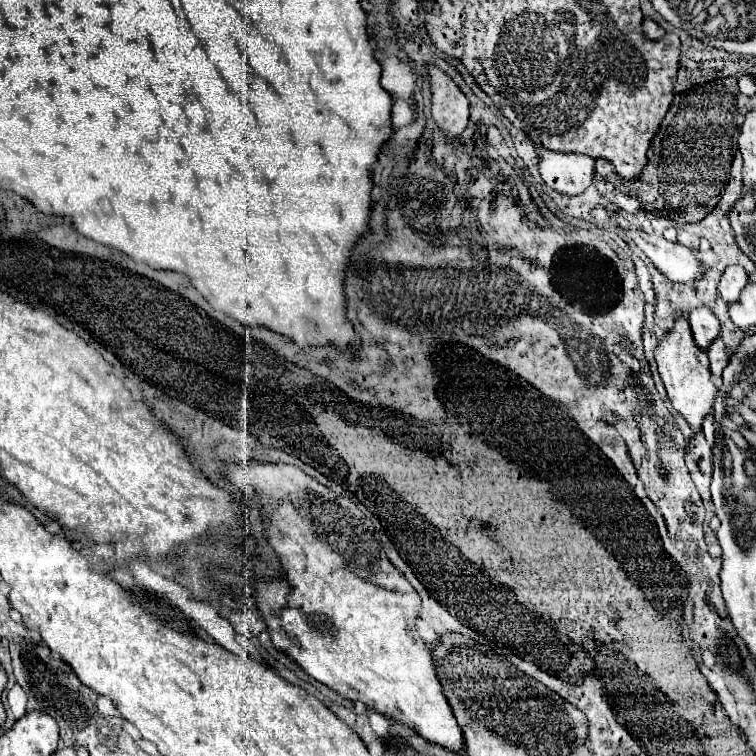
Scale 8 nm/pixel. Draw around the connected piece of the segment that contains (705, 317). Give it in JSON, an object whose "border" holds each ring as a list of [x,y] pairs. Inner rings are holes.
{"border":[[[707,306],[695,308],[689,314],[689,322],[691,322],[691,330],[693,330],[693,336],[695,336],[695,342],[703,350],[719,336],[719,320],[713,314],[713,310],[707,308]]]}

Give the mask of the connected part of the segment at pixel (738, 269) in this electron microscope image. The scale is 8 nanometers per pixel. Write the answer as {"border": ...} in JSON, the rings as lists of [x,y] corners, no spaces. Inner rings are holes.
{"border":[[[735,264],[735,266],[727,266],[725,272],[721,274],[721,282],[719,282],[719,294],[723,296],[723,300],[727,304],[733,304],[739,296],[739,292],[745,288],[745,284],[749,282],[747,272],[743,266]]]}

